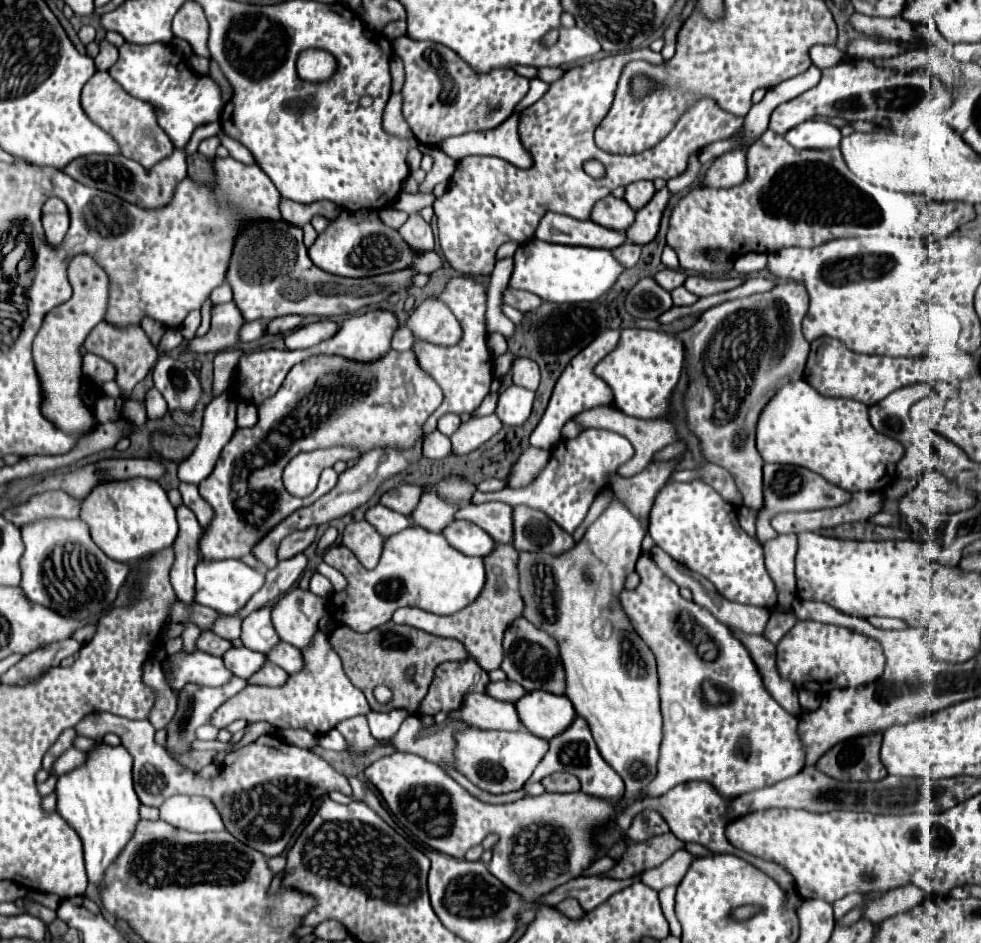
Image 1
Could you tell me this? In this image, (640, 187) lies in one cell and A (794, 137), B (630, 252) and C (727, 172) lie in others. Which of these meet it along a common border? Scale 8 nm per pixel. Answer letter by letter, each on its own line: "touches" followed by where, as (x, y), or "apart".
A: apart
B: apart
C: apart

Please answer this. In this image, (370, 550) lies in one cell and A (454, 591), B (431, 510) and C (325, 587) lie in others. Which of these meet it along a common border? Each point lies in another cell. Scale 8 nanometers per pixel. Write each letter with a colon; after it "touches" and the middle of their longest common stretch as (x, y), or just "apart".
A: touches (358, 558)
B: apart
C: apart

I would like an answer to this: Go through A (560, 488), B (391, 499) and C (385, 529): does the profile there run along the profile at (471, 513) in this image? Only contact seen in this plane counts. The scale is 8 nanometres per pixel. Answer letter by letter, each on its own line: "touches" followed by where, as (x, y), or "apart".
A: touches (490, 501)
B: apart
C: apart

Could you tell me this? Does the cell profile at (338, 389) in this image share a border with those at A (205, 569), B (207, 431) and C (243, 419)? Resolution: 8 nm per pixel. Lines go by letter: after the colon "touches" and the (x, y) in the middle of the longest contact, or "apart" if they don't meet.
A: touches (221, 559)
B: touches (218, 457)
C: touches (256, 423)

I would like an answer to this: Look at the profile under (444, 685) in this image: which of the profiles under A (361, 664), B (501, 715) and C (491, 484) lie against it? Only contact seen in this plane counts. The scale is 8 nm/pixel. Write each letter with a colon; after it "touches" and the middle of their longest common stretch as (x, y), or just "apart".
A: touches (433, 678)
B: touches (463, 700)
C: apart

